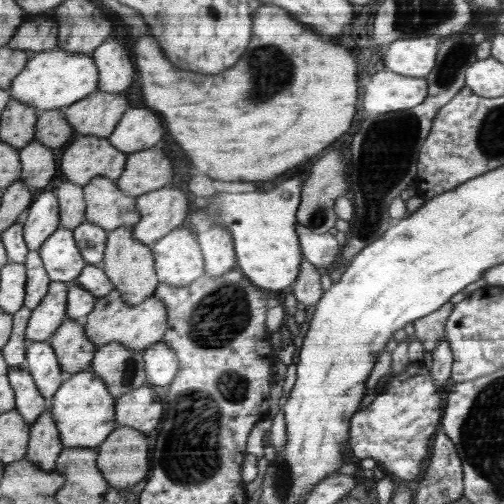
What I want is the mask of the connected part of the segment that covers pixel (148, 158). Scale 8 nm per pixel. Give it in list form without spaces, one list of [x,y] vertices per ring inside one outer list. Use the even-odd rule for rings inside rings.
[[[148,148],[127,156],[126,170],[116,184],[124,193],[138,199],[173,182],[176,178],[172,178],[172,162],[166,158],[164,150]]]

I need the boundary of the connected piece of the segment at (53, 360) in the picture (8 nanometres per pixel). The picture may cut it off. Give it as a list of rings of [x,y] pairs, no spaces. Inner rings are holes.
[[[48,340],[29,342],[23,367],[34,377],[39,392],[48,402],[66,378],[61,368],[60,357],[56,356],[55,349]]]

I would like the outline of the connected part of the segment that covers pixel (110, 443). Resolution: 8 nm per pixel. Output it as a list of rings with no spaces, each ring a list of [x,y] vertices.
[[[117,426],[108,438],[100,443],[98,467],[103,473],[104,479],[112,483],[112,488],[128,488],[136,482],[140,482],[148,474],[148,438],[146,434],[138,432],[138,429],[130,426]]]

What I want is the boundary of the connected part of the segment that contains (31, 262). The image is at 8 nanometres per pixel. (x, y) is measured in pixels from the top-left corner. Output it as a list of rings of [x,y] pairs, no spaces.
[[[29,250],[23,264],[26,267],[24,306],[34,309],[46,296],[51,280],[37,252]]]

